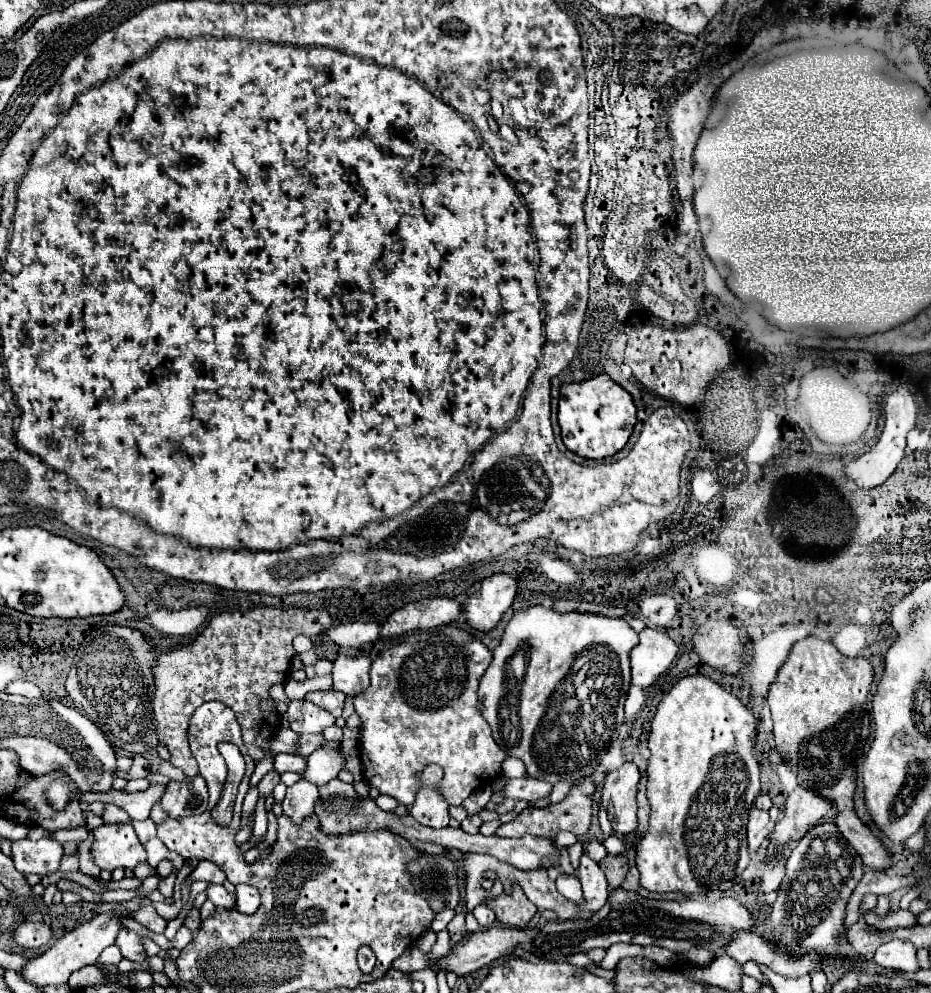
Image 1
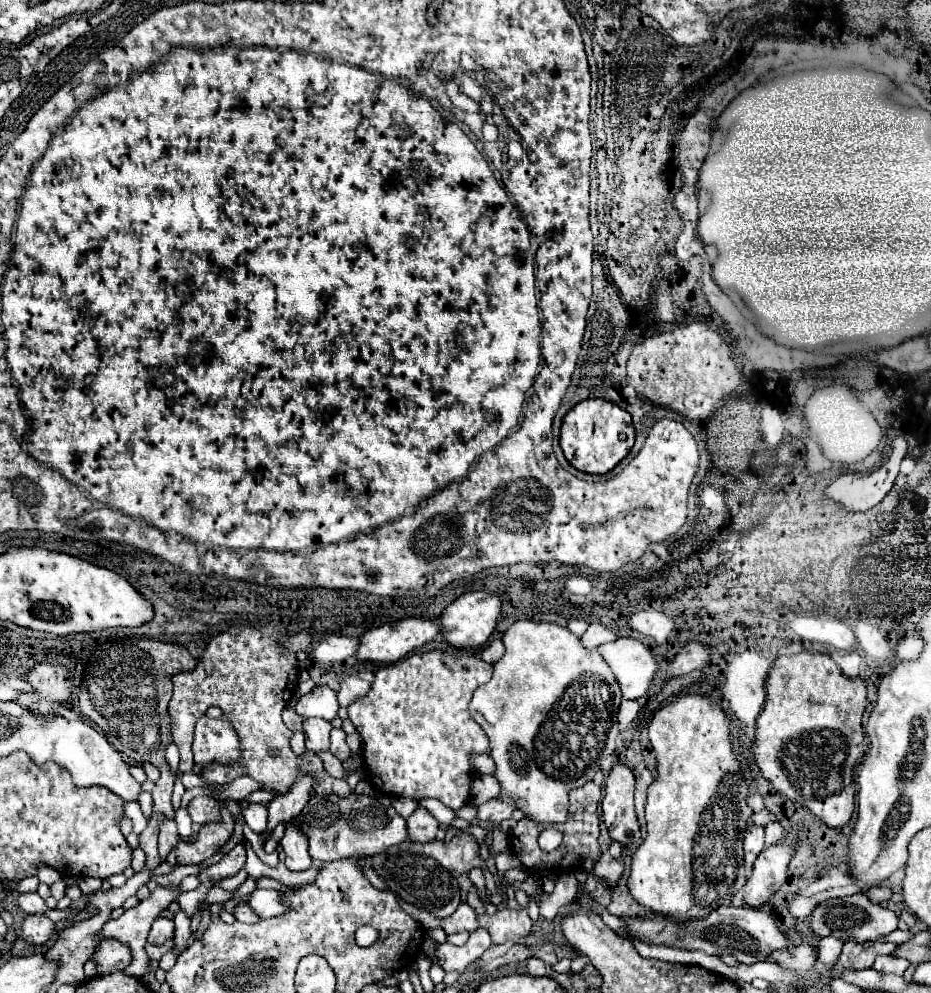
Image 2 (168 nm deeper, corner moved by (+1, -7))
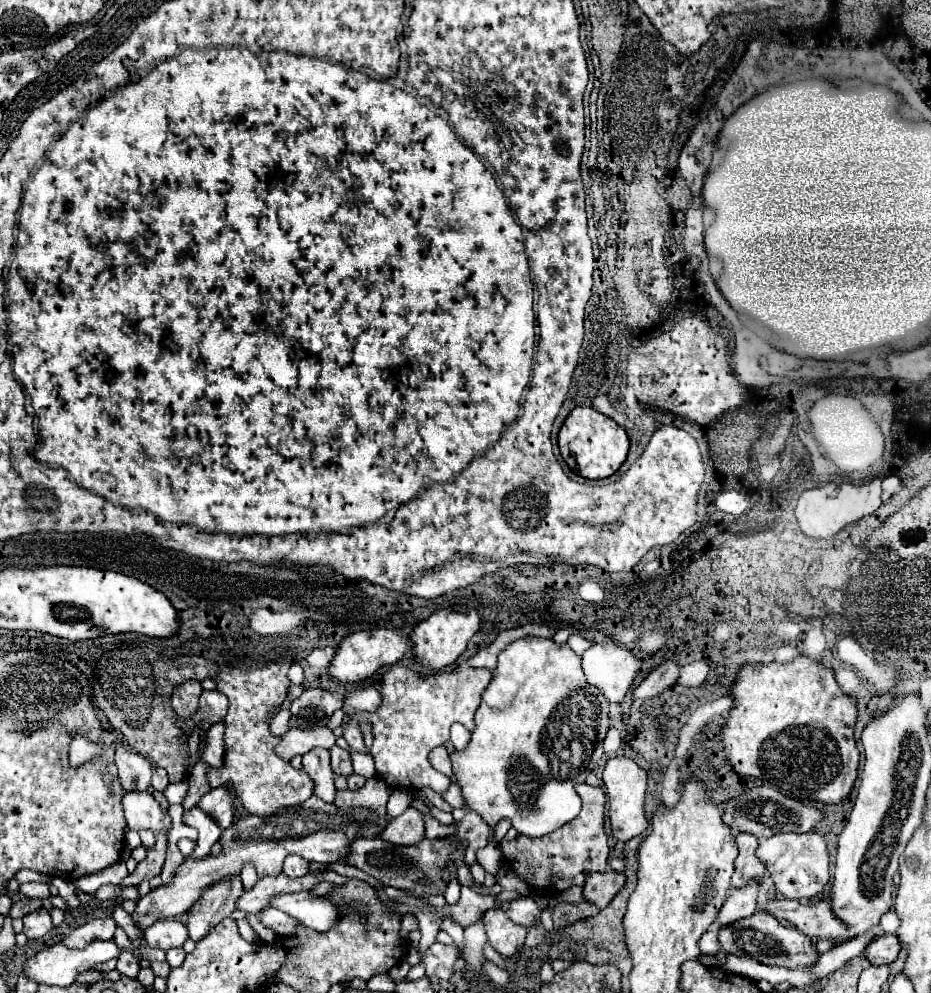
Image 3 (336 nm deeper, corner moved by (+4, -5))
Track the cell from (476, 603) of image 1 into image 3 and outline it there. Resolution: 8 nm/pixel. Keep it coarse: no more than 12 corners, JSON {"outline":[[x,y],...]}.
{"outline":[[474,607],[432,613],[412,631],[430,669],[452,665],[480,629]]}

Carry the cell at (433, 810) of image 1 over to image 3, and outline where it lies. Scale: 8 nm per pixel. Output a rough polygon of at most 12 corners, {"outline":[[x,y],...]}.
{"outline":[[414,807],[388,821],[382,839],[412,845],[424,839],[424,819]]}

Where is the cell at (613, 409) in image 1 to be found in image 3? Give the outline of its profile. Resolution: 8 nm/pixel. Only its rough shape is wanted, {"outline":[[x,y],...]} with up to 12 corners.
{"outline":[[588,405],[558,433],[566,465],[586,479],[616,473],[628,431]]}

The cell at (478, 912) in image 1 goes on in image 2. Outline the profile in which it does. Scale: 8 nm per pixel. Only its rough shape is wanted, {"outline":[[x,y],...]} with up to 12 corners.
{"outline":[[481,927],[463,947],[443,943],[433,955],[445,973],[465,971],[469,963],[489,949],[491,939]]}

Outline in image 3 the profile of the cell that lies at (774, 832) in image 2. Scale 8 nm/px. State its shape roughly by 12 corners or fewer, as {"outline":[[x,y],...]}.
{"outline":[[820,833],[758,845],[778,893],[810,899],[828,883]]}

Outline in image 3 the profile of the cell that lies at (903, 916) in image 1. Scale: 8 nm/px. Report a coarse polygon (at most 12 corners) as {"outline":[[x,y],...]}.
{"outline":[[828,897],[772,899],[766,911],[812,939],[842,941],[848,925]]}

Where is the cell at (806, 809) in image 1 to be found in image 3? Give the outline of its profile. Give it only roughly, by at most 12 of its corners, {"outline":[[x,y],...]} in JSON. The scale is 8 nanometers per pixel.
{"outline":[[760,881],[732,889],[718,913],[730,925],[756,911]]}

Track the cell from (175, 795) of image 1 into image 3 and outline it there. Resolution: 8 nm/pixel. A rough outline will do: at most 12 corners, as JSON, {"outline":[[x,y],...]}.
{"outline":[[228,787],[210,789],[196,807],[218,823],[234,821],[234,797]]}

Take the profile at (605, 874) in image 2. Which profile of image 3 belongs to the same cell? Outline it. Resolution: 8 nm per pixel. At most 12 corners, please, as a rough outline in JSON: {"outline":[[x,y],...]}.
{"outline":[[590,873],[584,897],[602,909],[620,891],[624,873]]}

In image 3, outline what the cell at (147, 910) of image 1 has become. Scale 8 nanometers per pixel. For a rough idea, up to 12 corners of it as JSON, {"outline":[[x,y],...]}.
{"outline":[[156,921],[144,931],[150,947],[180,947],[188,939],[182,921]]}

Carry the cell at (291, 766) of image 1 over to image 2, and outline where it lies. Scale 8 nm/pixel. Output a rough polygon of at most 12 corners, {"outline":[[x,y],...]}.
{"outline":[[239,777],[221,791],[241,801],[259,789],[251,777]]}

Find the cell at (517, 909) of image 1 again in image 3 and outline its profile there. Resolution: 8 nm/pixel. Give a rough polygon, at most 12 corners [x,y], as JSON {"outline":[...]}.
{"outline":[[488,909],[490,945],[502,957],[522,947],[528,931],[504,909]]}

